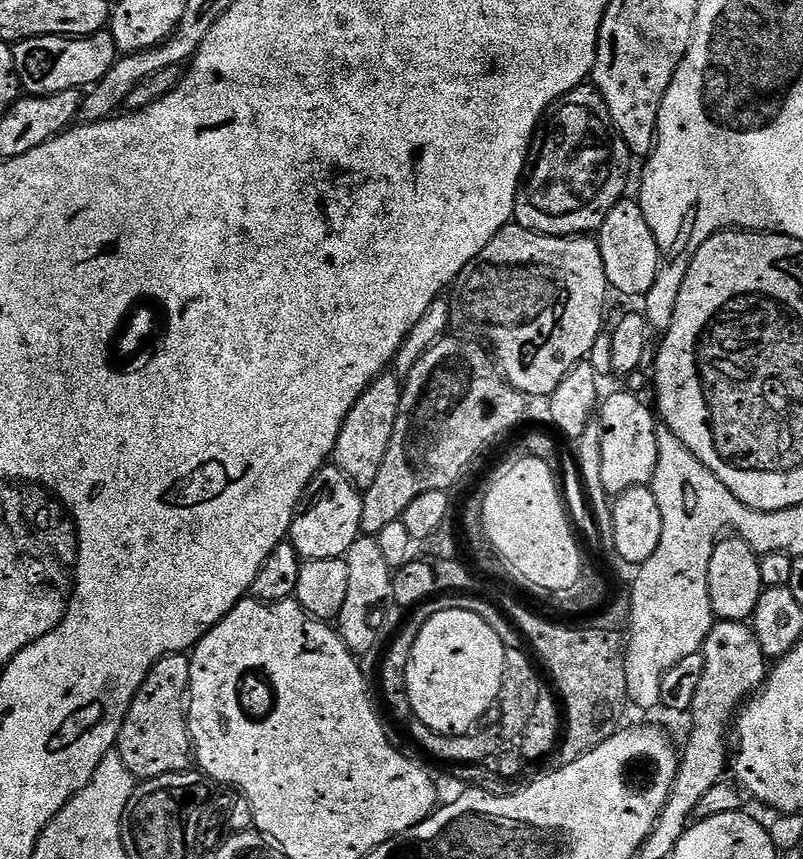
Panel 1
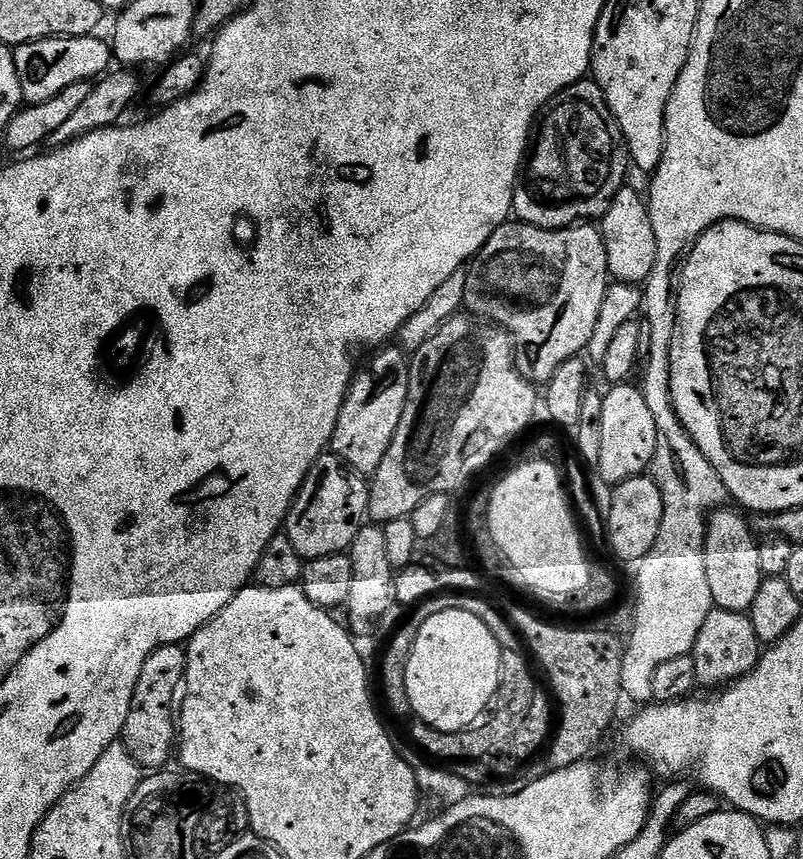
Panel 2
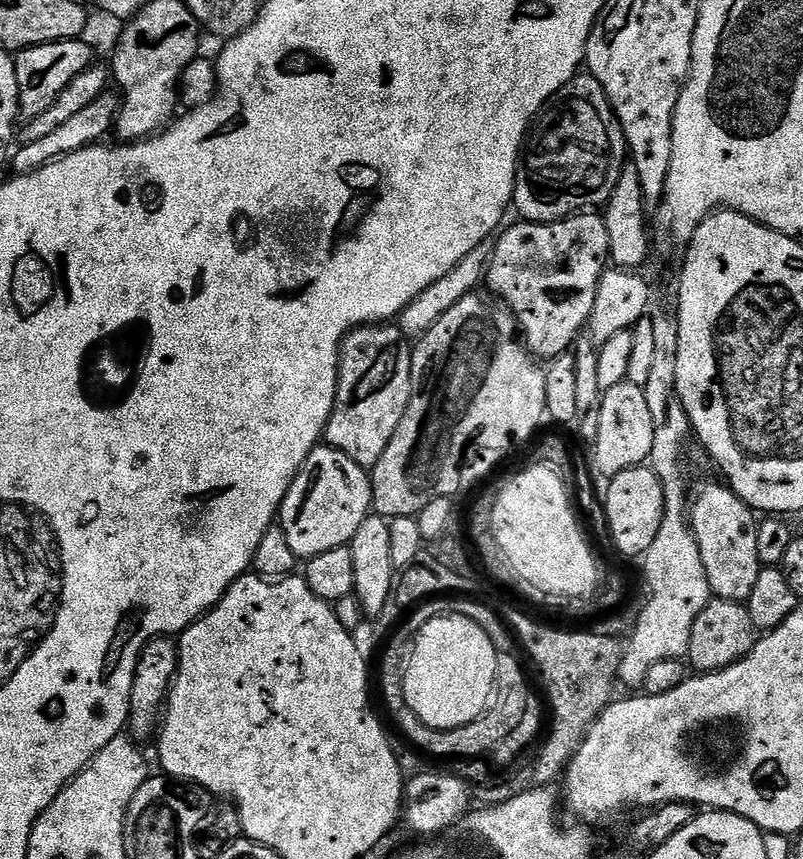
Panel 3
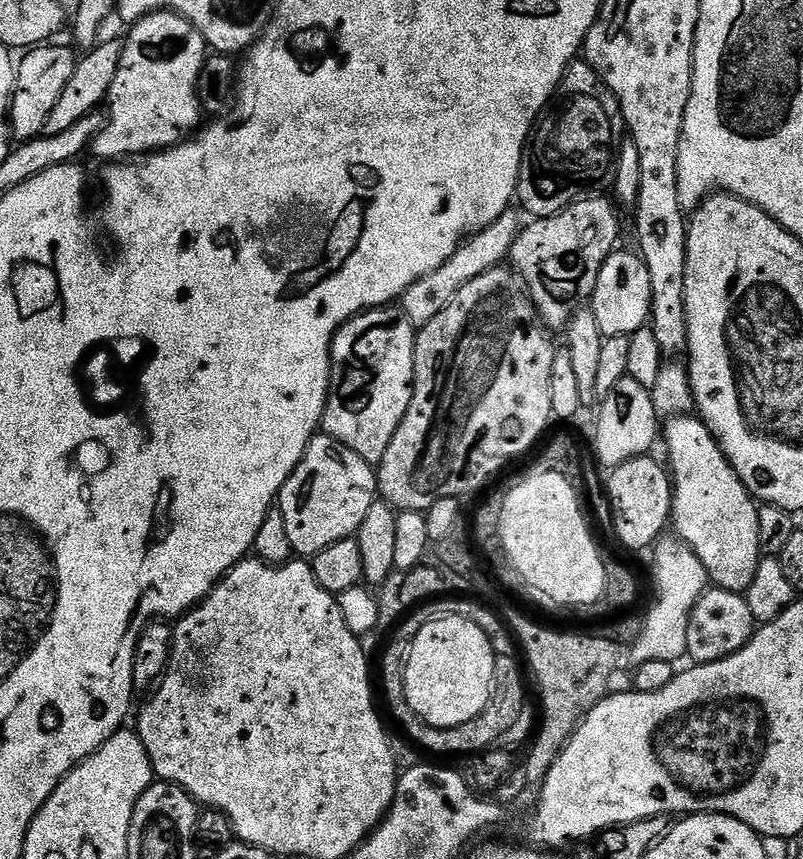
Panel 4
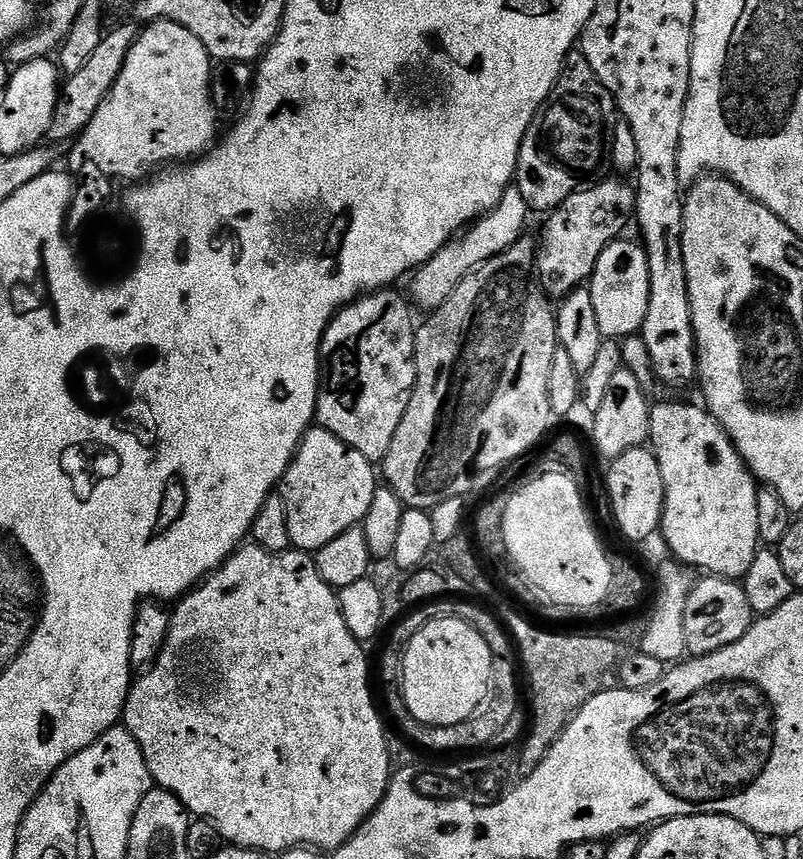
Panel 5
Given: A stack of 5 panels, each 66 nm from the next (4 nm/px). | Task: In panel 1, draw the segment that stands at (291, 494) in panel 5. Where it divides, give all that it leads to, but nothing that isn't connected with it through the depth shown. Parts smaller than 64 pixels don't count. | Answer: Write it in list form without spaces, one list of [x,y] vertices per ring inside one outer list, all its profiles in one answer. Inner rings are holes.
[[[325,466],[310,478],[310,486],[302,494],[288,531],[290,542],[298,550],[301,561],[322,558],[341,559],[362,535],[361,489],[356,488],[335,466]]]

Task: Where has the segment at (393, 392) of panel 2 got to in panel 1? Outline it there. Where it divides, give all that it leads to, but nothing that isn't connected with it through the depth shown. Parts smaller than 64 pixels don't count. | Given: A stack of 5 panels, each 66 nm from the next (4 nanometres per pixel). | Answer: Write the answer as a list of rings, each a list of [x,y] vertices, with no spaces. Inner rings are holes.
[[[381,374],[373,380],[354,402],[350,414],[346,414],[346,422],[342,422],[342,430],[338,434],[338,442],[334,446],[330,460],[356,488],[361,490],[374,486],[378,478],[378,470],[382,470],[382,462],[386,458],[386,450],[390,450],[390,438],[394,438],[394,422],[400,413],[400,394],[402,384],[395,375]]]

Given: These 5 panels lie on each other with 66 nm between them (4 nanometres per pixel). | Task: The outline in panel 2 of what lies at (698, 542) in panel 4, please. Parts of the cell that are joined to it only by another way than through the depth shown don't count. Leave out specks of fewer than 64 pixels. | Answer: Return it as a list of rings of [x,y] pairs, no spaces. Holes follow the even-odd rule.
[[[717,510],[708,521],[708,537],[704,540],[706,582],[716,608],[747,613],[754,606],[754,598],[758,598],[758,590],[766,578],[762,570],[758,570],[760,544],[752,537],[747,522],[739,516],[741,513],[728,511]]]

